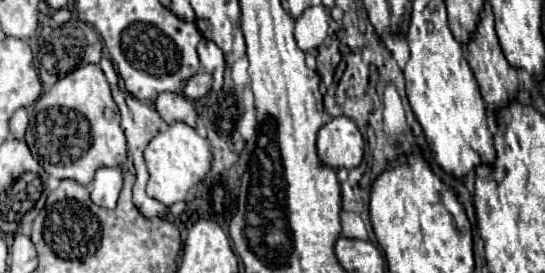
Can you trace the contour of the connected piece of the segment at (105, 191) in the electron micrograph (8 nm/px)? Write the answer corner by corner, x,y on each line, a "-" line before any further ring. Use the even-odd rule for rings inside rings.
98,168
90,184
92,202
102,208
116,208
118,194
122,190
122,170
116,168

